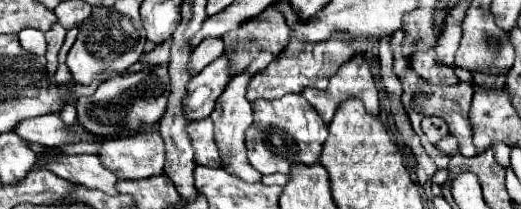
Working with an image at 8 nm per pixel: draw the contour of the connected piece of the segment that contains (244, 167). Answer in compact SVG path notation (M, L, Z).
M248 72L236 74L228 82L224 92L218 96L216 108L210 114L210 118L214 122L214 138L216 138L218 150L222 152L222 160L224 160L226 172L234 172L234 176L238 176L238 178L242 178L246 182L260 182L262 176L246 160L246 138L244 138L244 132L252 124L252 104L246 100L248 82L250 82L250 74Z

